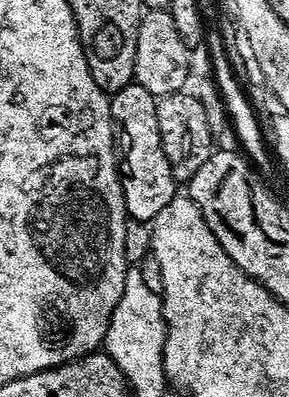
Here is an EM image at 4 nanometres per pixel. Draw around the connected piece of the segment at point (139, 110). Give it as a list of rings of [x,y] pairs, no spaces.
[[[135,80],[110,98],[124,207],[129,218],[147,224],[178,194],[176,177],[170,172],[170,160],[166,160],[166,152],[162,152],[162,136],[158,136],[156,100],[157,95],[146,92],[146,88],[139,86]]]

